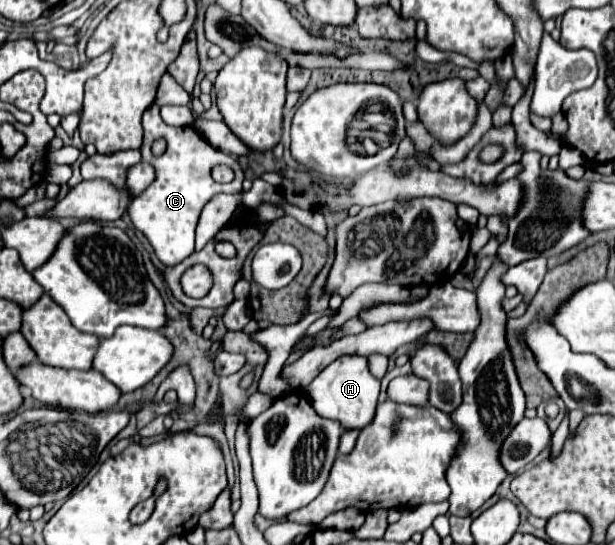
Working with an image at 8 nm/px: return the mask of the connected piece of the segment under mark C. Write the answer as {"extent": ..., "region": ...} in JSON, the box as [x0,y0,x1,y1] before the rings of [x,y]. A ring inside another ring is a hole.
{"extent":[127,104,245,266],"region":[[[153,104],[143,114],[143,130],[145,130],[145,138],[143,138],[141,154],[143,154],[145,162],[151,162],[155,166],[157,180],[147,190],[143,190],[139,196],[133,198],[127,212],[129,212],[129,218],[135,226],[135,230],[139,230],[153,246],[157,258],[165,266],[175,266],[195,252],[195,226],[197,226],[203,206],[215,194],[241,192],[241,182],[245,179],[244,172],[235,158],[231,158],[229,154],[225,154],[221,150],[215,150],[193,128],[167,126],[159,116],[157,104]],[[159,138],[163,138],[167,142],[167,148],[161,156],[153,156],[151,148],[153,148],[153,142]],[[220,164],[227,164],[233,168],[235,180],[231,184],[217,184],[211,178],[211,168]]]}

